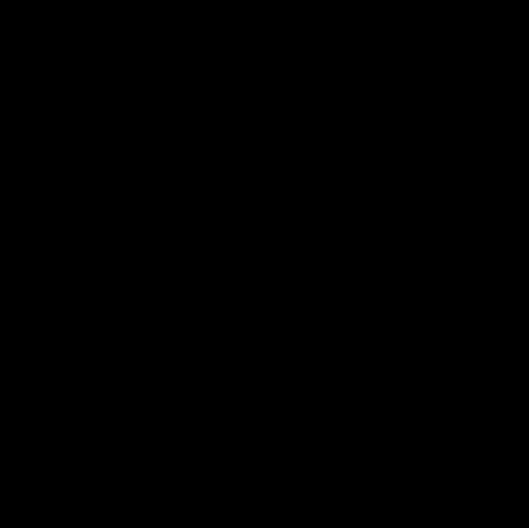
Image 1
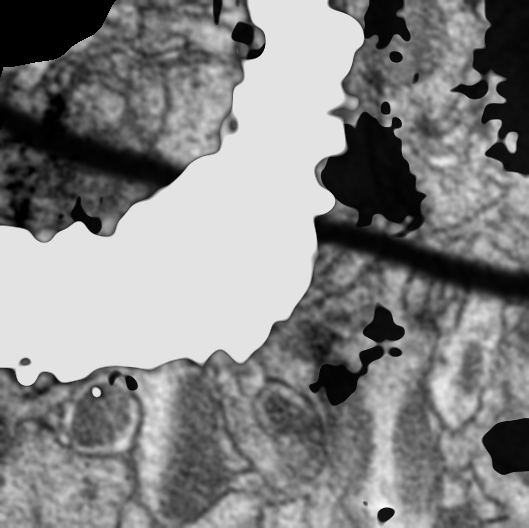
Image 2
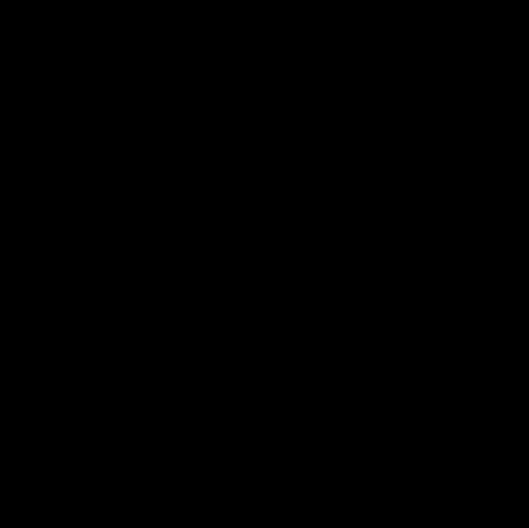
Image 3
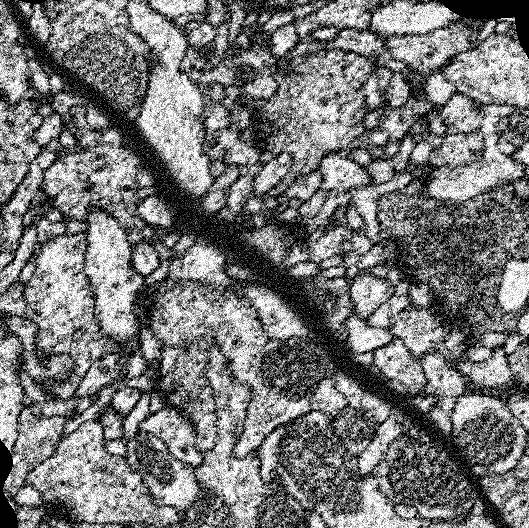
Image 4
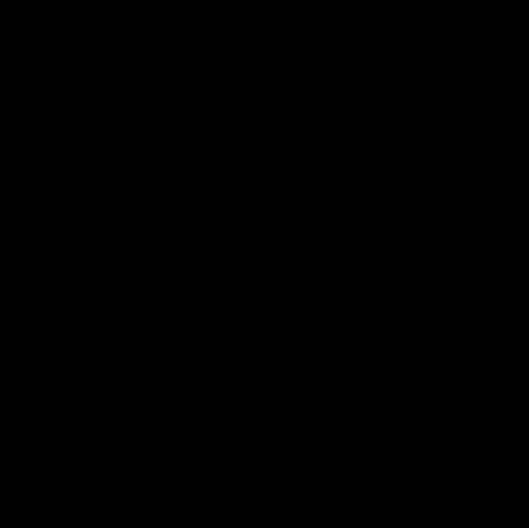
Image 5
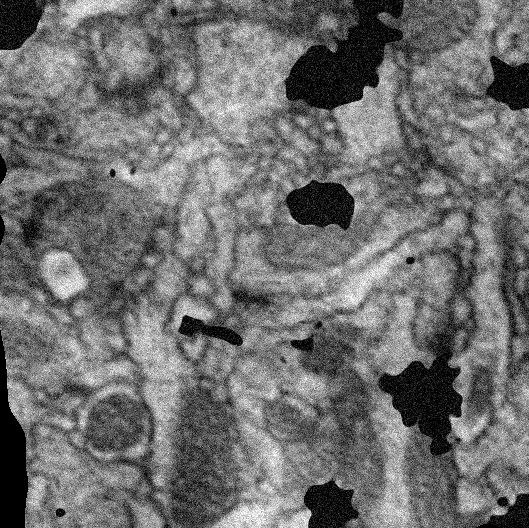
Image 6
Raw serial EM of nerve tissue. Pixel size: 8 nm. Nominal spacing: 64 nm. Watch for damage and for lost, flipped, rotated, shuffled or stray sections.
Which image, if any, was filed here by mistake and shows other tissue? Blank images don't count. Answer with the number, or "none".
none

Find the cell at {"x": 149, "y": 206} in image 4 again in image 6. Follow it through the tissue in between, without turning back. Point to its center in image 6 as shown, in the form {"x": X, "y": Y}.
{"x": 435, "y": 184}

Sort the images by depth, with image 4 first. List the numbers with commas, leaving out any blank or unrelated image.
4, 6, 2

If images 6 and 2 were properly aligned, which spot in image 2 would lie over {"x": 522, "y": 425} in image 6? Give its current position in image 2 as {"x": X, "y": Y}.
{"x": 511, "y": 410}

